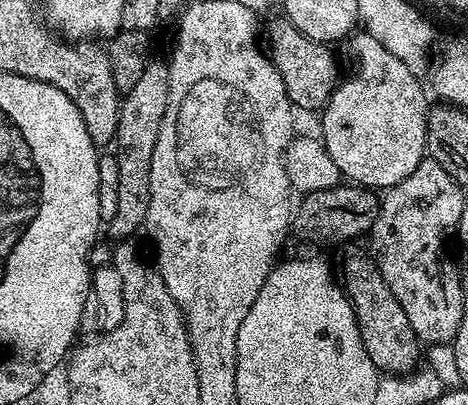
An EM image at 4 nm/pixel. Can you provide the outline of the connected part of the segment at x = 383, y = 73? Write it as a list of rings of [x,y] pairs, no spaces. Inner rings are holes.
[[[366,33],[356,35],[357,34],[354,34],[352,38],[348,40],[348,43],[350,42],[349,59],[353,62],[353,72],[351,72],[346,79],[344,76],[344,78],[338,82],[337,88],[333,90],[333,95],[325,102],[324,108],[319,115],[319,118],[321,118],[321,132],[319,132],[319,138],[324,143],[327,153],[330,154],[340,174],[344,176],[350,184],[358,184],[368,189],[378,189],[377,187],[381,187],[380,189],[388,189],[400,183],[405,178],[410,177],[411,173],[414,173],[416,167],[419,165],[421,159],[426,158],[425,120],[427,118],[427,102],[425,103],[425,91],[421,88],[421,79],[418,78],[403,61],[397,59],[397,57],[389,53],[383,45],[375,41],[375,38]]]

